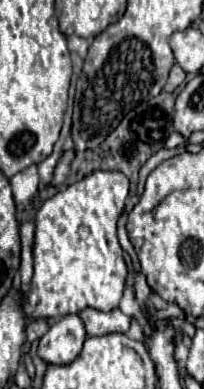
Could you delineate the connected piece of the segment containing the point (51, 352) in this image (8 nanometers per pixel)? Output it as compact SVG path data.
M76 313L64 315L40 339L38 355L46 363L66 365L80 355L84 341L86 341L86 329L84 329L84 323L80 321L80 315Z

